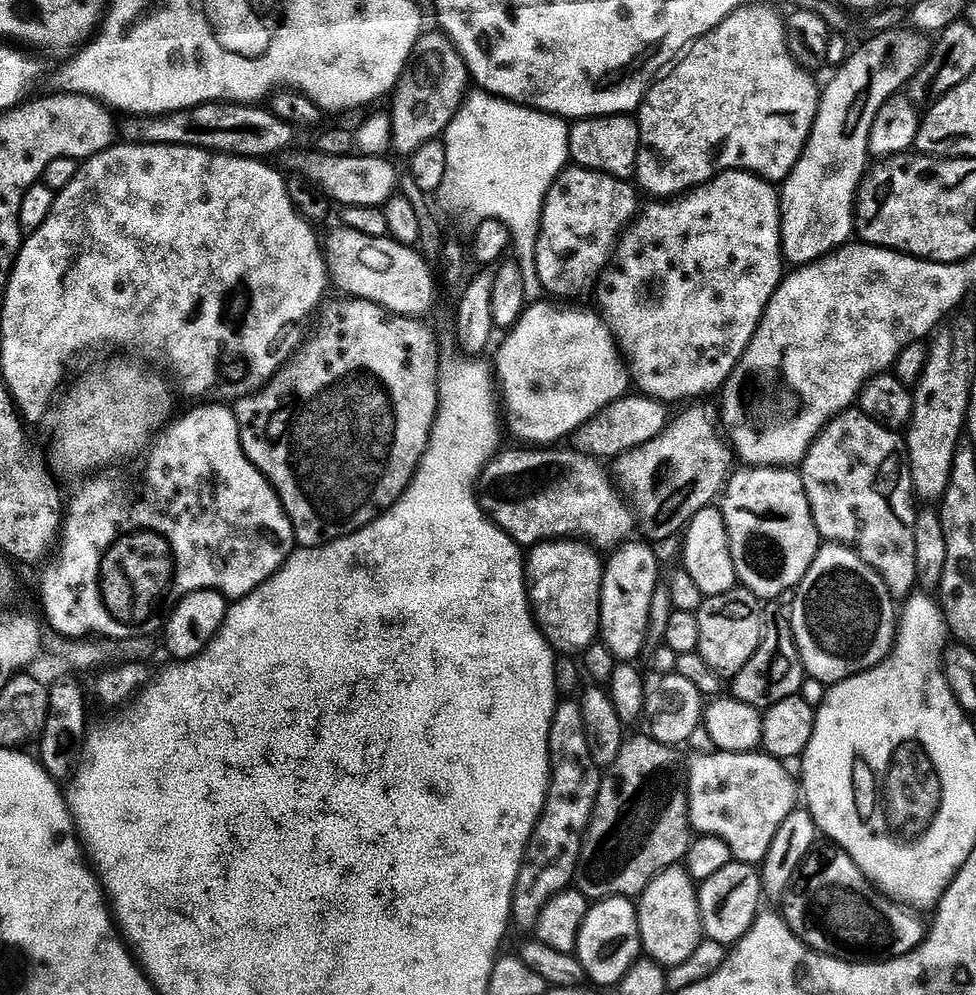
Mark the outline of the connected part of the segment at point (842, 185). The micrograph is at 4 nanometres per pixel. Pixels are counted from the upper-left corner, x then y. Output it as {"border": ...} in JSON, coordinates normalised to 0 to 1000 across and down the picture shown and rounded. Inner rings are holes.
{"border":[[[841,91],[840,106],[836,112],[836,122],[832,134],[828,136],[828,145],[818,163],[805,178],[799,193],[799,243],[803,250],[803,259],[808,266],[823,267],[851,256],[857,250],[865,248],[874,240],[877,227],[877,204],[883,182],[873,181],[871,153],[883,147],[889,151],[889,133],[874,128],[861,129],[861,94],[846,94]]]}

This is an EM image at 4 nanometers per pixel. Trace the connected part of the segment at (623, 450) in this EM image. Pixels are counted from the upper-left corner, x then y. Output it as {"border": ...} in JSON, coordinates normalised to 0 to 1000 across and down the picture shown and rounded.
{"border":[[[645,396],[631,402],[623,411],[602,426],[598,426],[588,436],[589,453],[610,458],[616,464],[630,463],[631,459],[641,456],[679,436],[686,425],[685,407],[679,402],[659,396]]]}

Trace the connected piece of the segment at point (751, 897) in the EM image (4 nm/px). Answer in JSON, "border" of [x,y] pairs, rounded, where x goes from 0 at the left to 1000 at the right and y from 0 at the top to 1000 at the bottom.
{"border":[[[751,866],[740,870],[732,882],[723,882],[715,892],[717,898],[717,926],[722,942],[743,951],[756,948],[773,931],[781,916],[779,901],[784,899],[780,877],[769,868]]]}

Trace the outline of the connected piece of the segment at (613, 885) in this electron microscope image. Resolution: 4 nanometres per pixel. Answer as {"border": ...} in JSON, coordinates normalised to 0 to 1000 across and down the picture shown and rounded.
{"border":[[[661,738],[661,740],[652,740],[649,744],[648,741],[640,743],[637,754],[629,766],[629,770],[622,773],[621,779],[616,783],[615,797],[611,803],[611,812],[607,815],[607,825],[602,828],[602,835],[598,837],[598,849],[592,862],[590,883],[588,885],[589,895],[597,898],[603,907],[624,905],[630,901],[638,901],[640,903],[655,902],[656,897],[662,894],[662,890],[666,890],[669,882],[674,878],[678,878],[683,872],[694,871],[704,861],[705,851],[711,843],[711,836],[707,831],[705,822],[705,797],[703,795],[702,785],[699,783],[699,764],[693,761],[693,757],[695,756],[692,751],[676,748],[664,738]]]}

